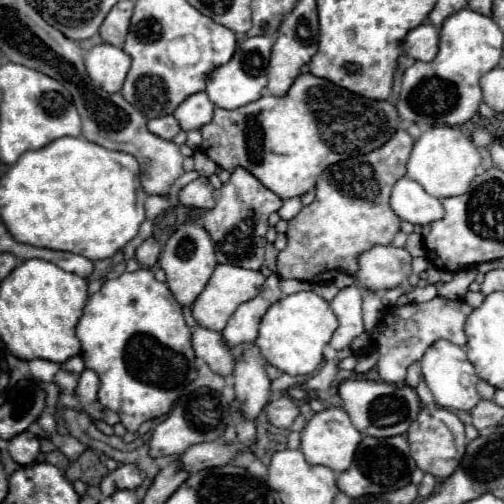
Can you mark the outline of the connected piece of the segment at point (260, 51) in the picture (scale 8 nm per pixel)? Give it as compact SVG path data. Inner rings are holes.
M254 36L254 38L248 38L242 44L238 44L232 60L224 66L218 66L208 76L206 94L208 94L210 102L216 104L218 108L234 110L234 108L240 108L240 106L246 106L246 104L258 100L266 88L266 72L268 72L268 58L270 58L272 44L274 44L274 38L270 38L270 36Z

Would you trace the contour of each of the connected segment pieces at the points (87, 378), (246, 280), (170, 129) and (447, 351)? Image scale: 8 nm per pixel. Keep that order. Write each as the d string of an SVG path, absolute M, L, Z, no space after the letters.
M84 370L78 380L78 386L74 390L74 396L80 402L80 410L86 412L92 420L102 420L102 422L114 426L118 422L118 414L114 414L112 410L108 410L106 406L102 406L98 402L98 396L96 396L98 386L100 386L98 374L94 370Z
M216 266L212 278L208 280L208 284L204 288L204 292L192 304L192 316L194 316L194 320L200 326L208 328L208 330L222 332L226 328L228 318L234 314L234 310L242 302L254 298L260 292L264 280L266 280L264 274L258 272L258 270L248 270L248 268L240 268L240 266Z
M162 116L162 118L148 120L148 130L164 140L172 140L180 132L180 126L174 116Z
M438 340L434 342L434 346L430 346L430 350L426 350L420 366L426 378L426 384L434 394L436 404L448 410L472 410L480 402L480 394L476 390L476 384L480 378L474 366L470 364L470 360L466 358L464 348L454 346L452 342L446 342L446 340Z

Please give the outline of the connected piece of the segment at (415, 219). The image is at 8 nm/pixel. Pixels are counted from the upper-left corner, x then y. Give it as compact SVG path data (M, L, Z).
M400 178L390 196L390 208L410 224L432 224L444 216L444 206L438 198L430 196L418 182Z

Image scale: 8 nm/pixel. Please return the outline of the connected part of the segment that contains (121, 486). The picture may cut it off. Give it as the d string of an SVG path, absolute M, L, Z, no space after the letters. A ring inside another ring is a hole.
M124 464L102 478L100 492L102 496L110 496L118 490L136 490L140 484L142 484L140 470L134 464Z

